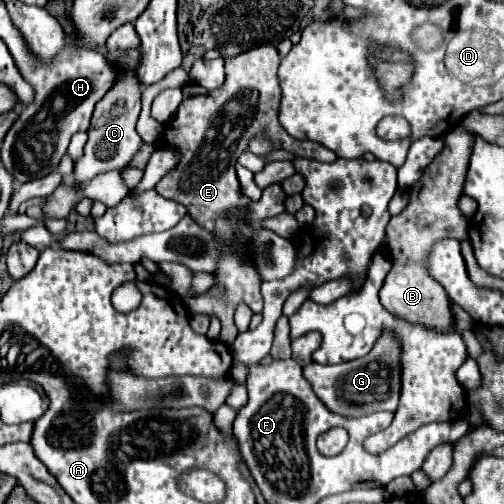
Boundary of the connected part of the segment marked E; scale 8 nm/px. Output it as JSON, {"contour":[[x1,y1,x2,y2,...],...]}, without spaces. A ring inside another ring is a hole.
{"contour":[[260,45,256,49,246,51,244,55,232,57,226,61,226,81,220,89,216,91,208,91,196,83,186,83,182,87,182,103,174,115,174,121,170,121,162,133,162,139,166,145,174,145,178,155,180,155,180,163,168,171,168,175,164,175,164,179,160,179,160,183,156,183,156,193,162,195,164,199,174,199,178,203,182,203,188,213,192,215,192,219,196,219,196,223,200,223,200,227,204,229,212,229,212,233,216,235,216,241,220,243,220,259,218,259,218,267,212,273,216,277,214,287,222,289,220,295,206,291,202,295,196,297,196,305,190,305,190,313,208,313,208,315,216,315,222,323,222,333,220,333,220,341,224,341,226,345,232,345,236,339,236,327,232,321,232,315,236,311,236,307,240,303,248,305,253,313,262,313,263,298,260,293,260,275,256,275,256,265,252,263,250,257,250,249,248,243,254,239,254,235,262,229,262,221,276,217,280,213,284,213,284,191,280,189,264,189,260,201,250,201,244,193,240,193,240,183,236,179,236,161,238,157,248,149,248,143,252,139,252,135,260,135,260,131,268,131,268,139,272,139,272,147,276,149,284,149,290,151,297,157,306,159,316,159,316,161,336,161,338,155,326,147,322,147,320,143,312,143,312,141,298,141,294,137,290,137,284,127,278,123,278,105,280,105,280,85,278,85,278,71,280,65,280,55,272,45]]}

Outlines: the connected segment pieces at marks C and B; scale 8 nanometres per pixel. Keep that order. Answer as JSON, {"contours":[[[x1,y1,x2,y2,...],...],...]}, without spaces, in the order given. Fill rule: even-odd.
{"contours":[[[132,23,120,25,106,41,106,47,108,47,106,57,114,63,118,81,96,103,96,109,94,109,94,115,92,115,92,125,88,129,88,141,84,145,84,155,74,165,74,183,80,185,80,187,86,185,98,173,104,173,104,171,110,171,110,169,122,171,132,161,132,157,138,153,138,149,142,145,142,139,136,133,136,121,138,121,138,115,140,115,142,83,140,83,140,79,136,79,134,67,130,67,126,63,126,51,136,49,138,45,140,45,140,39,138,39]],[[456,127,444,135,444,149,424,169,424,175,408,191,408,205,402,213,394,215,386,227,386,247,392,257,392,269,380,289,382,305,408,323,432,327,432,331,454,331,452,301,446,289,428,275,426,259,432,243,446,237,468,237,468,223,458,209,462,185,468,171,472,133]]]}

